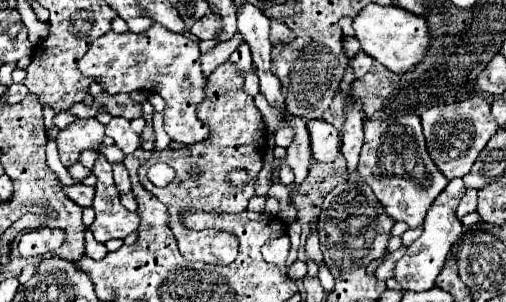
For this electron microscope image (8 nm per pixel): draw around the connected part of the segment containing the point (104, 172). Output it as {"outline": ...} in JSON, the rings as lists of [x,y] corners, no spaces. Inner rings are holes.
{"outline":[[[98,154],[96,158],[94,176],[98,178],[92,204],[96,210],[96,220],[88,226],[88,230],[102,244],[108,242],[110,238],[126,238],[130,232],[138,228],[140,218],[138,214],[128,212],[120,204],[120,194],[112,180],[112,166],[108,164],[104,154]]]}

